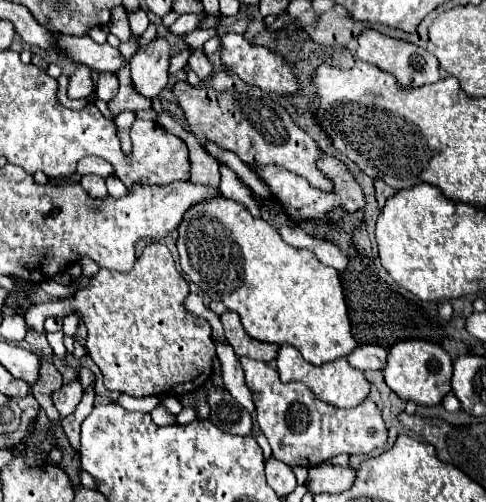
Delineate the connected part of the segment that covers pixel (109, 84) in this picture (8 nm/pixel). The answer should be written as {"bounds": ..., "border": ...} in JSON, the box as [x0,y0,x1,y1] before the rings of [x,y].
{"bounds":[95,72,119,102],"border":[[[103,72],[99,74],[99,80],[97,80],[97,86],[95,86],[95,96],[103,102],[109,102],[115,98],[119,90],[119,84],[117,84],[117,76],[113,72]]]}

